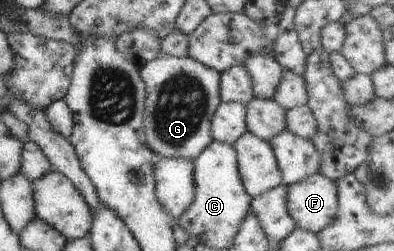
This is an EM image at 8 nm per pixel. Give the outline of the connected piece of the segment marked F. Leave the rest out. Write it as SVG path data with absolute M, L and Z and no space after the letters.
M316 173L285 187L287 209L296 228L317 234L334 220L339 207L335 181Z

